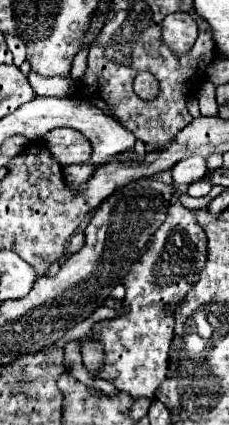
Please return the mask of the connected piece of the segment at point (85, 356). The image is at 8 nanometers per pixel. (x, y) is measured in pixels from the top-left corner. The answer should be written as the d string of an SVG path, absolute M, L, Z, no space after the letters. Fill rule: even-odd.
M94 338L82 342L82 360L84 360L86 370L88 370L92 376L98 376L98 370L102 368L102 358L104 358L102 346L100 346Z

